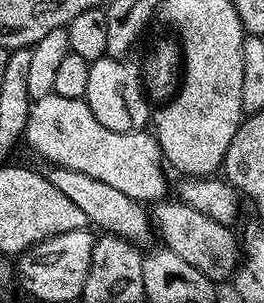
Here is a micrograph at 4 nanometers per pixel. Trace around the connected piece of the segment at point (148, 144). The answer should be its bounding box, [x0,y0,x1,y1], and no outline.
[23,94,169,205]

